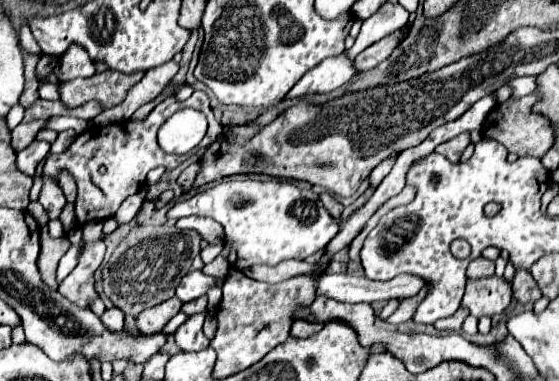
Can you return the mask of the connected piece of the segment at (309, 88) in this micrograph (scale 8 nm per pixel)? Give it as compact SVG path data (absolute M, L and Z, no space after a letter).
M339 55L339 57L329 57L321 61L315 69L307 71L297 85L285 95L285 99L293 97L305 97L309 93L329 93L341 85L345 85L351 77L355 75L351 59Z

